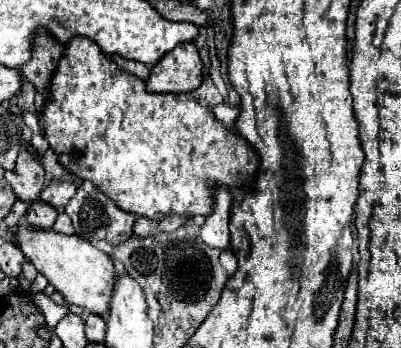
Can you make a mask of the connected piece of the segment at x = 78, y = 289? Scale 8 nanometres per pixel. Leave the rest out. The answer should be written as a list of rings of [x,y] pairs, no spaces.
[[[27,225],[17,227],[19,235],[17,245],[19,249],[27,255],[27,259],[35,265],[35,269],[47,277],[47,281],[65,297],[67,303],[75,303],[83,307],[89,313],[95,315],[105,315],[109,309],[111,293],[113,293],[113,283],[115,283],[115,267],[113,259],[93,247],[89,241],[77,237],[77,235],[59,235],[53,231],[37,231]]]

